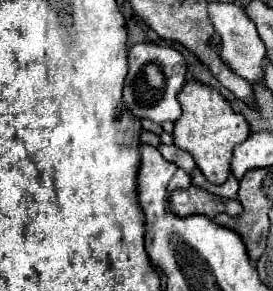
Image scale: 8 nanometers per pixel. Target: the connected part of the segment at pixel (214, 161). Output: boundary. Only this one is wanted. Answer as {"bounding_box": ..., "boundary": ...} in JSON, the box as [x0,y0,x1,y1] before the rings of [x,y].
{"bounding_box":[174,80,250,184],"boundary":[[[188,80],[178,94],[178,100],[182,104],[182,116],[174,122],[174,144],[194,156],[196,166],[202,170],[208,182],[224,184],[230,174],[234,146],[242,144],[250,136],[250,124],[242,114],[230,108],[218,90],[198,80]]]}

